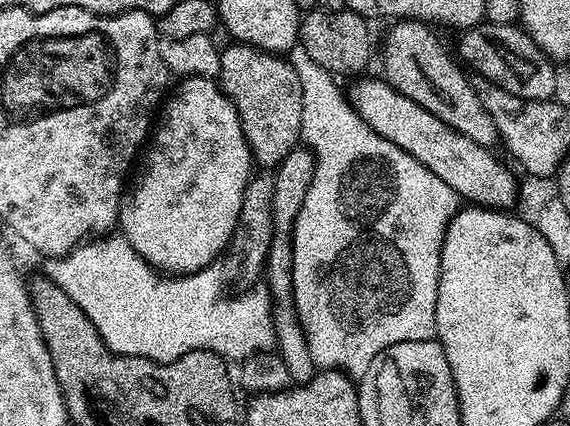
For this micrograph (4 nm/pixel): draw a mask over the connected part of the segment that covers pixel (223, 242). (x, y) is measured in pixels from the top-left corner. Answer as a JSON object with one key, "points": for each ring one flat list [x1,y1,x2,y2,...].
{"points":[[190,75,182,78,181,83,177,88,172,88,171,94,164,100,163,108,165,112,160,115,155,123,155,130,151,135,151,142,148,144,145,155,145,172,141,175,141,180,137,183,137,188,133,191,133,196,128,196,127,201,121,204,121,213,119,216,119,231,125,236,126,241,129,242,135,249,135,253,139,253,139,257,143,257,158,271,172,277,174,275,189,275,192,271,201,271,204,267,210,266,214,262,213,259,220,253,224,247,230,246,233,234,235,233,235,225,239,221,239,205,243,205,243,189,249,184,251,178,251,170,254,166,253,157,249,153,249,146,243,137,243,129,241,122,237,116,237,110,233,107,233,102,228,99,224,93,221,92,220,86,214,80,204,79,203,77,195,77]]}

